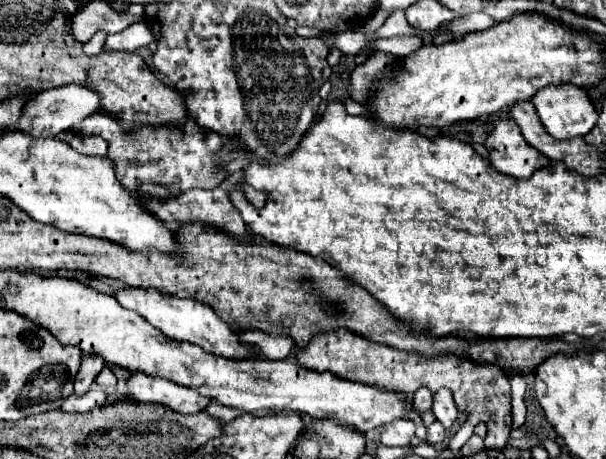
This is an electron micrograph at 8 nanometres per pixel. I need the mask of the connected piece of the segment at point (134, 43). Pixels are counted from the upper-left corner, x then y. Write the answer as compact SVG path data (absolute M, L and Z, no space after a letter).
M139 21L139 23L129 25L121 33L109 35L103 49L109 49L109 51L137 51L141 47L147 47L149 43L153 43L153 33L149 31L149 23Z

